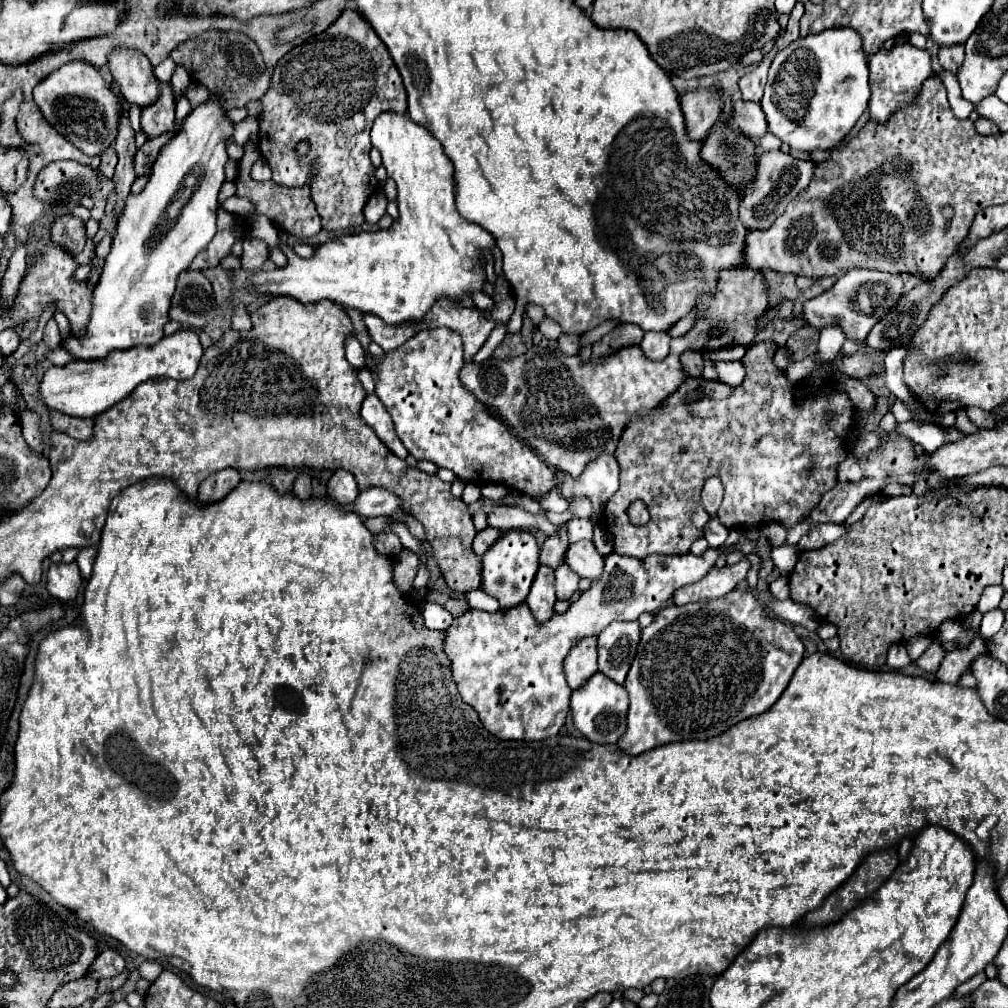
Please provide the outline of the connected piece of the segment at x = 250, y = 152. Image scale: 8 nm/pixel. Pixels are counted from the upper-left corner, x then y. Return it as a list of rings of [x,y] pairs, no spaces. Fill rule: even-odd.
[[[245,145],[245,157],[239,163],[239,175],[237,175],[237,195],[239,197],[249,197],[255,203],[257,213],[267,215],[277,227],[285,229],[287,233],[293,233],[297,237],[313,237],[315,233],[321,231],[321,219],[319,213],[311,201],[309,187],[285,187],[275,181],[253,181],[249,177],[249,171],[253,163],[259,159],[259,149],[255,145]]]

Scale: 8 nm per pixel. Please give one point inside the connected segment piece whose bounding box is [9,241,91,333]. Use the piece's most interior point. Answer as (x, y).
(50, 280)

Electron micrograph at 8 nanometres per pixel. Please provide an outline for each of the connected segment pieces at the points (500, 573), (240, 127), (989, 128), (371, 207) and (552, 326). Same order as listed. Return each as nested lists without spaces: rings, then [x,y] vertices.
[[[507,531],[503,537],[483,555],[483,591],[493,595],[503,609],[523,603],[529,595],[531,583],[539,569],[539,545],[527,531]]]
[[[253,117],[243,119],[243,121],[241,121],[241,123],[237,123],[237,125],[235,125],[235,129],[233,129],[233,141],[235,141],[235,143],[239,143],[239,145],[245,145],[245,143],[247,143],[247,139],[251,137],[251,133],[255,133],[255,131],[257,131],[257,127],[259,127],[257,119],[253,119]]]
[[[979,117],[979,119],[975,121],[975,129],[977,129],[977,133],[981,133],[981,135],[995,135],[995,133],[999,133],[997,125],[995,125],[993,121],[985,119],[985,117]]]
[[[381,191],[373,193],[371,199],[367,199],[367,203],[365,203],[365,211],[363,211],[365,221],[375,225],[385,215],[385,209],[387,209],[387,197]]]
[[[547,317],[539,323],[539,331],[541,331],[547,339],[557,339],[557,337],[561,335],[561,327],[559,327],[555,321],[547,319]]]

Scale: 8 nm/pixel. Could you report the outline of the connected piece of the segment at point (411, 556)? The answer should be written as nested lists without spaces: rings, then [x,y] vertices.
[[[403,549],[395,559],[393,559],[393,583],[399,591],[409,593],[413,589],[413,579],[419,569],[419,559],[413,551]]]

